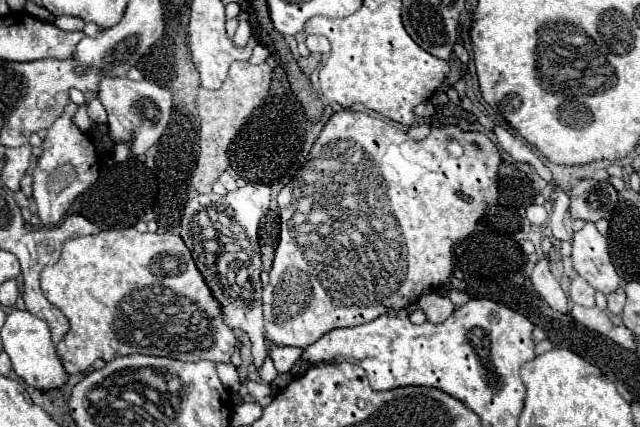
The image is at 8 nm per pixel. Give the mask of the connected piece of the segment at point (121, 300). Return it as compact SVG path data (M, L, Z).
M126 227L68 239L60 259L42 271L42 291L70 321L68 333L56 345L56 355L62 359L62 367L68 375L84 373L96 359L112 361L132 353L160 355L178 361L208 359L214 363L228 363L236 349L235 334L222 323L220 305L212 297L190 251L178 235L138 233L134 227Z

